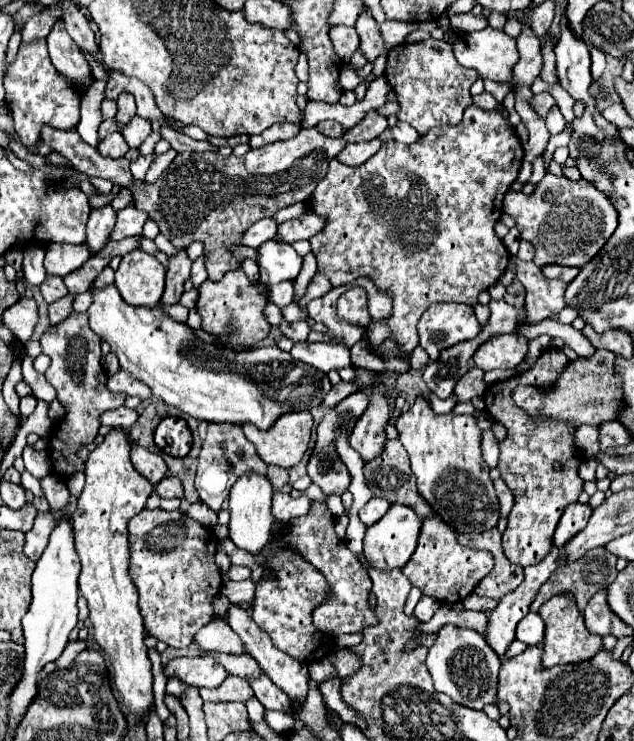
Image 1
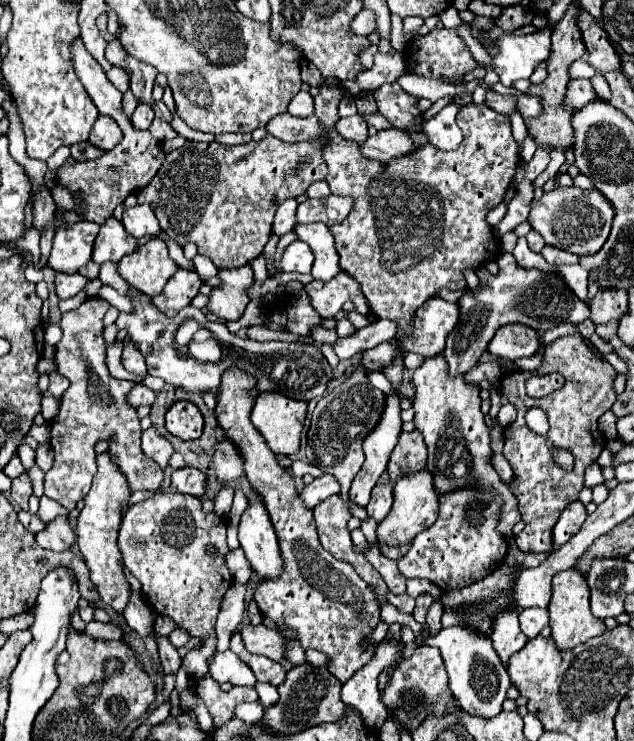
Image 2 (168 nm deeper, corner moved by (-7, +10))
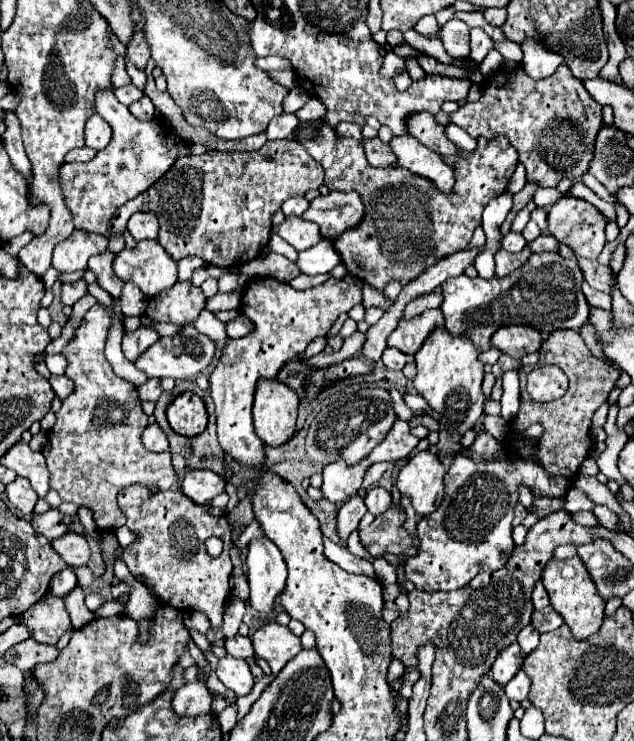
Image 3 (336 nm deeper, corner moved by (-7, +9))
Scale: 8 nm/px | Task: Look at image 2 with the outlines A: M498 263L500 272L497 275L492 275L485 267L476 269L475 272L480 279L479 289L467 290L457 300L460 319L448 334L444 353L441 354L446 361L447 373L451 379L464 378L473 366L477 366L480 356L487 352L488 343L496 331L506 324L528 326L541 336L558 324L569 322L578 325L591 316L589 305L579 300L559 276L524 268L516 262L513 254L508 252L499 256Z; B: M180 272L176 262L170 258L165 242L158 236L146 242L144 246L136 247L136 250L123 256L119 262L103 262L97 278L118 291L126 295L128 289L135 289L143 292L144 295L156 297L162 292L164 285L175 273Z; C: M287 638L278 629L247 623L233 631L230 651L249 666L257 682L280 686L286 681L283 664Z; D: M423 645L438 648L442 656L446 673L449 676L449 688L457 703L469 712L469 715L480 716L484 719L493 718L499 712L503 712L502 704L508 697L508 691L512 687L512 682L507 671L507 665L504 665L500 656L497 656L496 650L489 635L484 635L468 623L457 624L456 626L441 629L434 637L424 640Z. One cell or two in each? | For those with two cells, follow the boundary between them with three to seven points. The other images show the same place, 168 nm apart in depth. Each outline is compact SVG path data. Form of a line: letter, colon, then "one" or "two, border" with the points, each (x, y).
A: one
B: two, border (119, 262), (117, 264), (117, 272), (131, 288)
C: two, border (239, 629), (241, 641), (249, 651), (267, 656), (270, 659), (276, 659), (282, 663)
D: one

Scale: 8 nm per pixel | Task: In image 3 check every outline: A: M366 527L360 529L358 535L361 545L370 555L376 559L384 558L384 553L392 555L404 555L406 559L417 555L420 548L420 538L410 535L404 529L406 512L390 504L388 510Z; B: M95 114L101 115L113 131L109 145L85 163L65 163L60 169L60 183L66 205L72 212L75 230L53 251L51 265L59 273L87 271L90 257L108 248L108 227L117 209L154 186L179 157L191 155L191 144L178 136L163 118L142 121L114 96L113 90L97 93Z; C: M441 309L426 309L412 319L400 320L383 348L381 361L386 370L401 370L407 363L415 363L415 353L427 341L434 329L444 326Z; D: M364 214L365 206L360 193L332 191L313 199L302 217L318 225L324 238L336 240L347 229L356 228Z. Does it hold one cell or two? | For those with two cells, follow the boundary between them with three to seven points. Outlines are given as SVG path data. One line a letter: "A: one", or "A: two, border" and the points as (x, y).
A: one
B: two, border (75, 229), (83, 229), (106, 235)
C: two, border (386, 347), (395, 347), (402, 352), (414, 356)
D: one

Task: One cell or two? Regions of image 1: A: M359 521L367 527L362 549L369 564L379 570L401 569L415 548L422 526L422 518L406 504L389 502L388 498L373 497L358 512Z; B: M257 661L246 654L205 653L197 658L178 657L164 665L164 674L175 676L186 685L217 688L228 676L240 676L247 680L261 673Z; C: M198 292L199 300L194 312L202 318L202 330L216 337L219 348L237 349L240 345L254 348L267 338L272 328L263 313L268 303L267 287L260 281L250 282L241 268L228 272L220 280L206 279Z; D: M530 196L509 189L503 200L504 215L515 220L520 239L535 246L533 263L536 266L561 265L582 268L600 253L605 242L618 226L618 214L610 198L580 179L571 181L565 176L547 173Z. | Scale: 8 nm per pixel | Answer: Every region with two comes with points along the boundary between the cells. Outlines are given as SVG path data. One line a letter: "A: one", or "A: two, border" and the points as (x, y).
A: two, border (392, 503), (377, 521), (367, 527)
B: two, border (212, 653), (220, 664), (228, 675)
C: one
D: one

